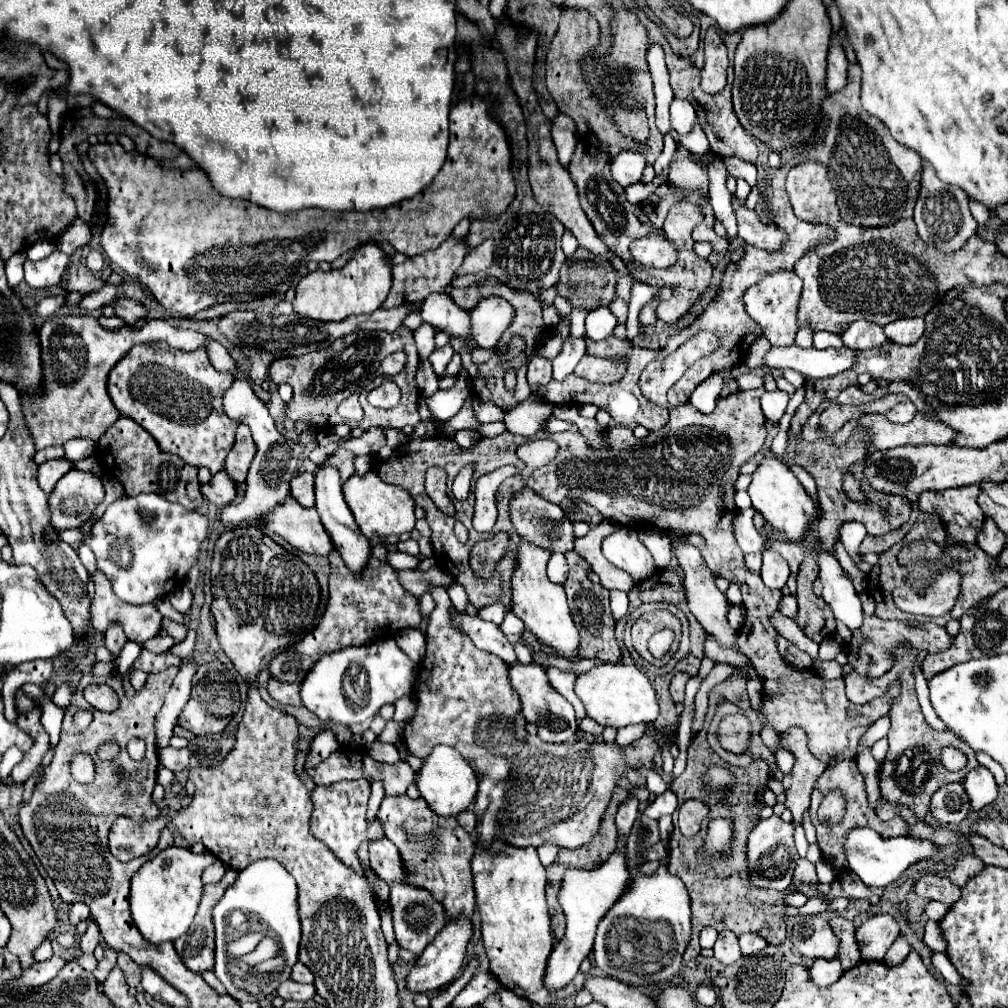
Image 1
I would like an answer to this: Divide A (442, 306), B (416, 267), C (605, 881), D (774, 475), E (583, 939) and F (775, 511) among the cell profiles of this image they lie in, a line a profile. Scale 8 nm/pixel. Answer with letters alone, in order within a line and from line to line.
A
B
C E
D F

